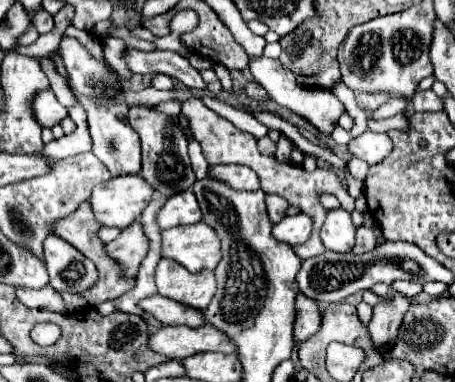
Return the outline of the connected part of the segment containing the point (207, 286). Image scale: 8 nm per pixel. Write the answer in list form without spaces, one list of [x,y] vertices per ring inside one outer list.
[[[160,259],[156,267],[156,287],[166,299],[206,311],[216,293],[216,277],[212,271],[192,275],[190,271],[184,271],[184,267],[172,263],[172,259]]]

